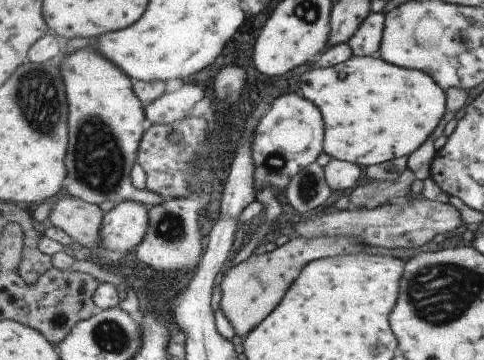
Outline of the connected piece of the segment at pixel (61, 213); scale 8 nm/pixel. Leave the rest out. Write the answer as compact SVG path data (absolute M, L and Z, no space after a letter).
M64 193L54 200L48 217L51 224L68 232L78 244L95 249L100 247L104 215L100 206Z

